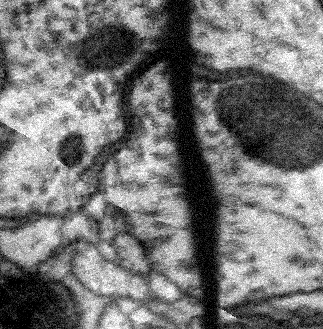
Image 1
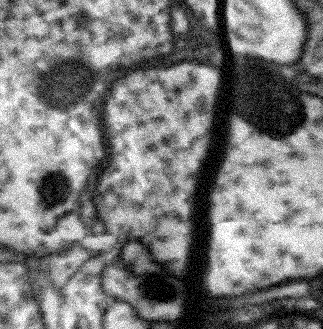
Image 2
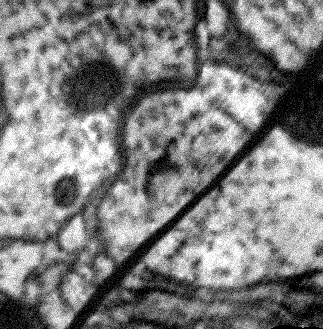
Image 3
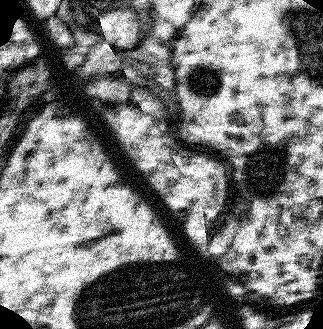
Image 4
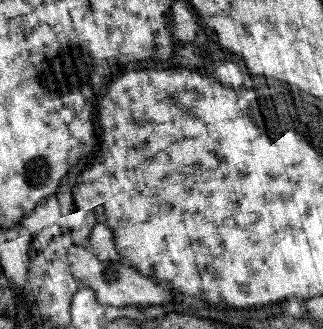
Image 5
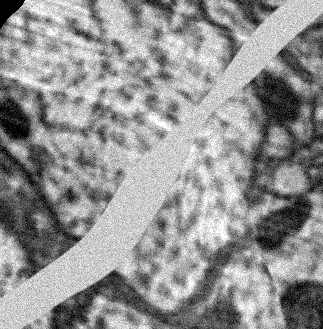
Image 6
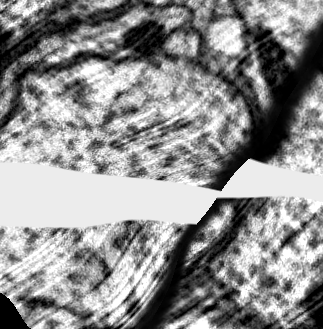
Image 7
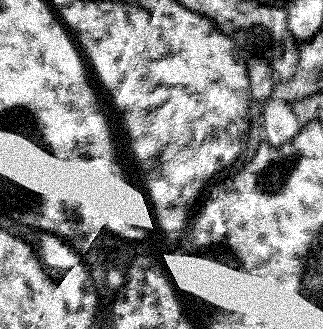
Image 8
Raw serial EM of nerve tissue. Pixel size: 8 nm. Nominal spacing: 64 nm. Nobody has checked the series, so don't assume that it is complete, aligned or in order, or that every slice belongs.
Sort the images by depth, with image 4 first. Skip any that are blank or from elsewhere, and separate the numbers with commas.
4, 1, 3, 5, 2, 8, 7, 6

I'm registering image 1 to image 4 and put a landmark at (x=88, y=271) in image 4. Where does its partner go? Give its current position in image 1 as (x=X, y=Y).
(x=274, y=179)

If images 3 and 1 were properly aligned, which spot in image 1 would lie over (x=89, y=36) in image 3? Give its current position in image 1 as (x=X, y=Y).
(x=100, y=3)

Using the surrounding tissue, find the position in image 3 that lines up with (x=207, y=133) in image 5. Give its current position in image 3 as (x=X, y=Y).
(x=236, y=125)

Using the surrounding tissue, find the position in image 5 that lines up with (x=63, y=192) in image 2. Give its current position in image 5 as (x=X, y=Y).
(x=42, y=178)

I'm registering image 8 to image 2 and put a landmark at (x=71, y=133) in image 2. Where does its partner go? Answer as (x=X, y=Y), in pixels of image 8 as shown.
(x=226, y=223)

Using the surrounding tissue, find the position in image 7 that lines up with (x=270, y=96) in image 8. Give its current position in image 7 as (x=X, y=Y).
(x=199, y=36)

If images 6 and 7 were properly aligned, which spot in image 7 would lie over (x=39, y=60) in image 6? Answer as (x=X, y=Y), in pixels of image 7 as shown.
(x=51, y=296)

